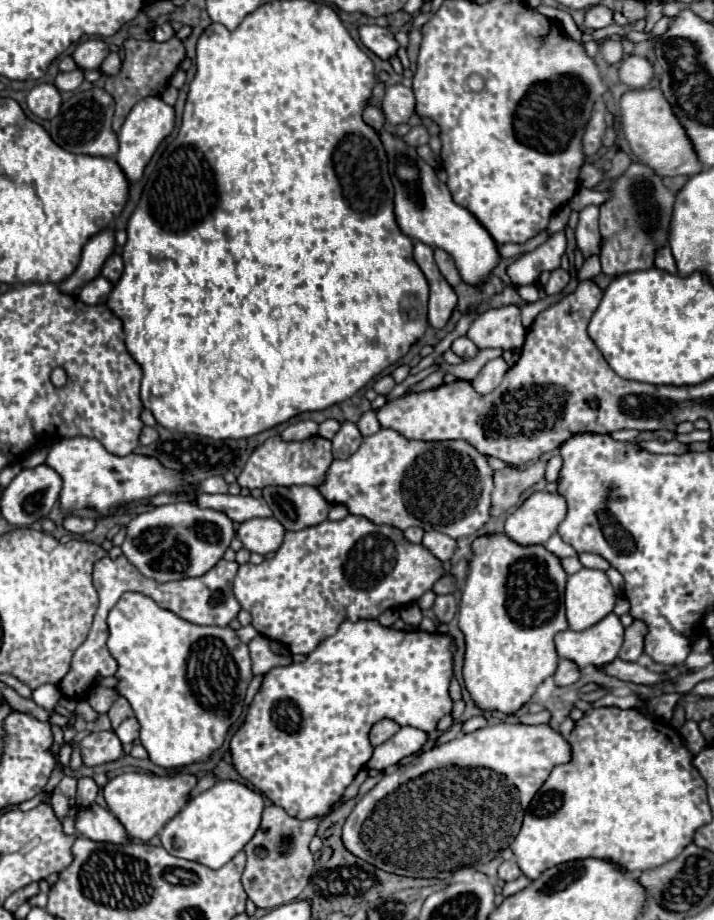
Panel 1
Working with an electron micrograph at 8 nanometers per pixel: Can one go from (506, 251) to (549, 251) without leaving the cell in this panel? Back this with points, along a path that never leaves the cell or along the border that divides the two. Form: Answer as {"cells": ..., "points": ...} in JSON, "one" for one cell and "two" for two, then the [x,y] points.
{"cells":"two","points":[[512,261],[521,254],[532,252],[532,250],[544,244],[548,240],[549,235]]}

